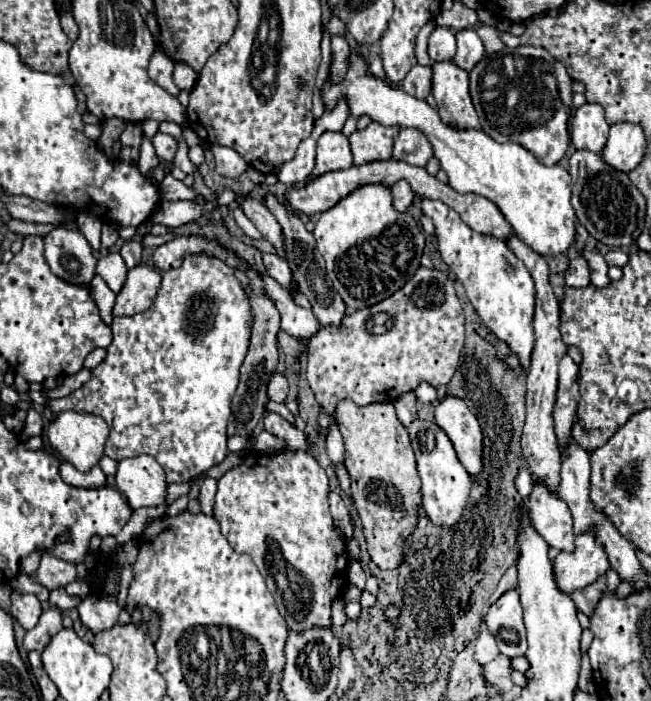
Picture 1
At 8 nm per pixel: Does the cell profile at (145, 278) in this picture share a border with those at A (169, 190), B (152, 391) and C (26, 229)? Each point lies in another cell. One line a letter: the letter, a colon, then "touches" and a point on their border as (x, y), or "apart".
A: apart
B: touches (149, 306)
C: apart

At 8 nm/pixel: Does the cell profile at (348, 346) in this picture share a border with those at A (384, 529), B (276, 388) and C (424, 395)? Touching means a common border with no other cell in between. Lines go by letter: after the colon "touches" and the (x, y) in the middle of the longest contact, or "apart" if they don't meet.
A: touches (359, 405)
B: apart
C: touches (426, 382)

